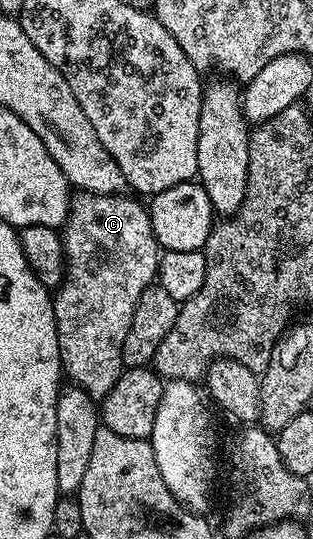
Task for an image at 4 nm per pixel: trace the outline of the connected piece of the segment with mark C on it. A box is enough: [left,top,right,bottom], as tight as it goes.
[53,192,160,399]

